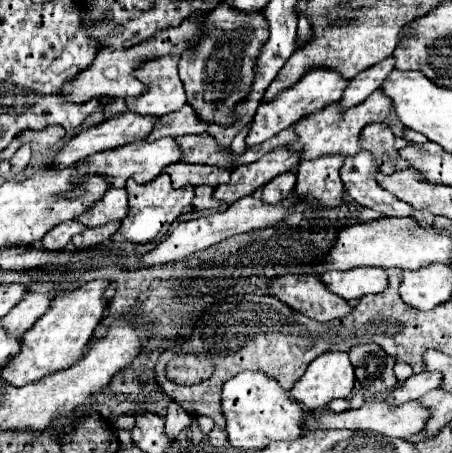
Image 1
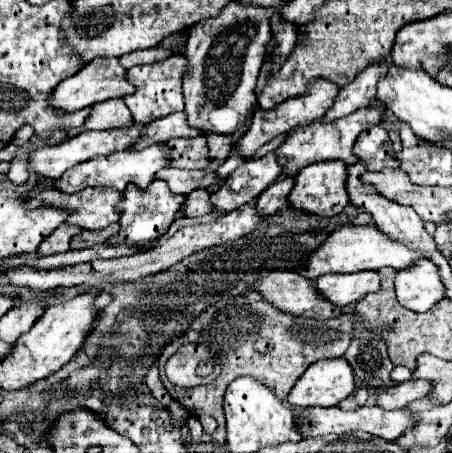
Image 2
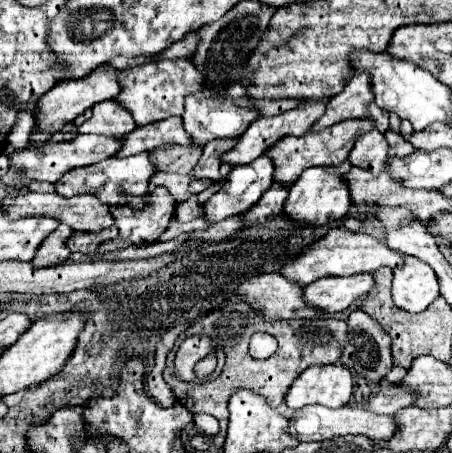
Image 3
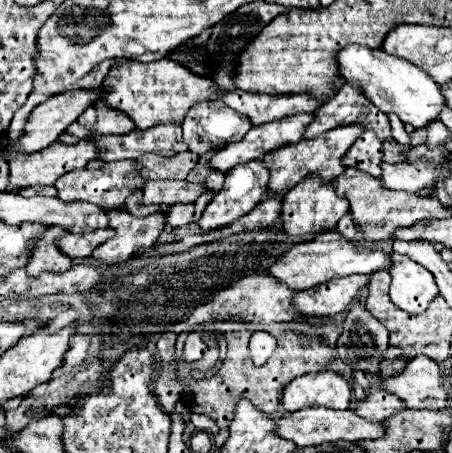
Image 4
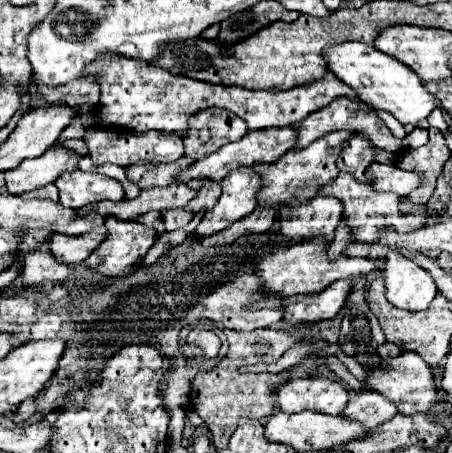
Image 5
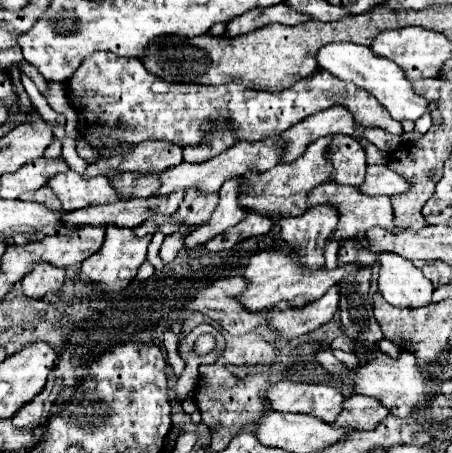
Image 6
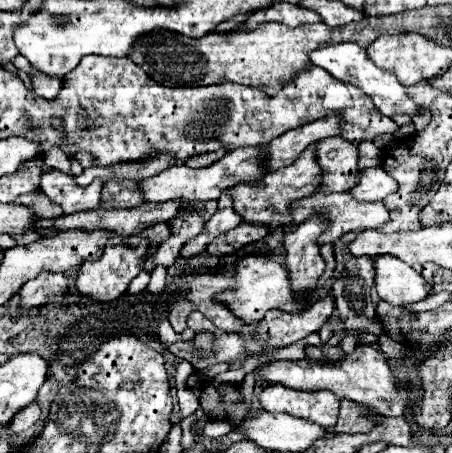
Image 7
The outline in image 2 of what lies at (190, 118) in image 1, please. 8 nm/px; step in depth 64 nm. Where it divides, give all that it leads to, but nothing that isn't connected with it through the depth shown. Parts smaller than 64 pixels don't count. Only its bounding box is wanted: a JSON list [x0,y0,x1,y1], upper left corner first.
[132,112,198,150]

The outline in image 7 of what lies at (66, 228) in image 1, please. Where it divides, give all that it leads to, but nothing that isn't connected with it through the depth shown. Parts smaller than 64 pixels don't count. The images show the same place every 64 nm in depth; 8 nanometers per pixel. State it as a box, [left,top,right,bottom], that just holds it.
[20,272,68,310]

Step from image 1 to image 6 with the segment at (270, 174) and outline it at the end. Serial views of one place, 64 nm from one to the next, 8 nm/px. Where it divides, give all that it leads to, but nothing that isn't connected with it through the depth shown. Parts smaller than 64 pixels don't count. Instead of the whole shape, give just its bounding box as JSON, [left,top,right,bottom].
[184,180,248,250]

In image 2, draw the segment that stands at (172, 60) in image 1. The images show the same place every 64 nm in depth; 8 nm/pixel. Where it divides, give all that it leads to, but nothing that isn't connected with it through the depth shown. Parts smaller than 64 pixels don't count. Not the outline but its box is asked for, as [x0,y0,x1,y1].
[124,56,188,124]

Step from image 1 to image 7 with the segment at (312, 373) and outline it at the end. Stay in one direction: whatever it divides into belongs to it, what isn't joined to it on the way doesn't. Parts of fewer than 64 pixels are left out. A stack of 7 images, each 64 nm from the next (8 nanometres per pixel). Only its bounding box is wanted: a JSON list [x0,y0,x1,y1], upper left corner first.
[260,386,340,428]

